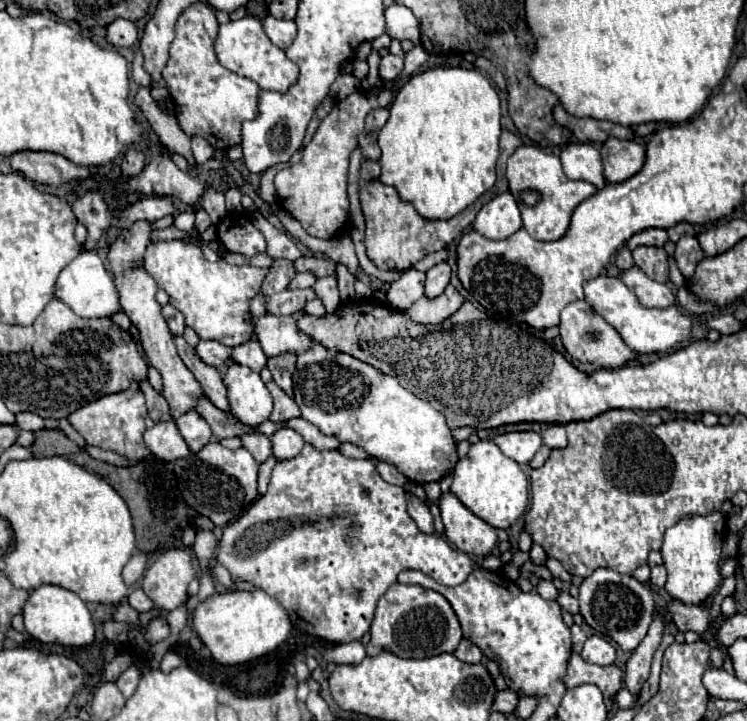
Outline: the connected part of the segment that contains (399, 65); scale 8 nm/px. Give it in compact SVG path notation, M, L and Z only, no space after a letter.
M382 53L380 59L380 67L378 67L378 75L384 81L394 81L404 69L404 57L392 55L392 53Z

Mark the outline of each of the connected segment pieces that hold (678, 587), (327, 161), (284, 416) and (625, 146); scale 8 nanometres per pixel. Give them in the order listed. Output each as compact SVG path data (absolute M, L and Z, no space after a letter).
M714 511L706 517L700 515L684 517L680 523L676 523L666 531L660 553L664 559L664 567L668 571L668 581L664 585L668 595L682 601L684 605L704 607L704 603L710 601L712 593L720 589L722 585L720 555L722 555L724 527L726 527L726 517Z
M356 91L346 99L338 101L336 107L322 119L312 141L304 147L304 157L296 165L286 165L278 171L274 185L278 193L278 205L298 219L304 231L318 239L334 239L342 233L350 219L348 201L348 159L358 147L358 133L364 127L364 119L370 111L386 107L390 103L390 91L378 93Z
M274 381L266 383L266 387L274 397L274 411L270 415L272 421L288 421L288 419L300 417L300 407L296 405L296 401L290 395L286 395Z
M610 137L600 153L604 161L604 175L610 183L620 183L636 175L642 169L646 155L642 145L616 137Z

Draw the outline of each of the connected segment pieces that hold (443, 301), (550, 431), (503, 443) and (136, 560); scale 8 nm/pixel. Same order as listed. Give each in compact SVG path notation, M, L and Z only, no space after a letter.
M448 285L444 289L442 295L430 299L430 297L422 297L420 301L416 301L410 309L406 309L408 317L416 323L424 323L424 325L440 325L440 321L448 319L452 313L456 313L460 309L460 305L464 303L462 295L456 291L454 285Z
M550 425L550 427L544 431L544 443L546 443L550 449L564 447L564 445L566 445L566 427L564 427L564 425Z
M504 433L494 439L500 451L516 463L530 463L542 445L538 433Z
M136 553L124 567L122 577L126 581L126 585L134 585L146 571L146 555L144 553Z

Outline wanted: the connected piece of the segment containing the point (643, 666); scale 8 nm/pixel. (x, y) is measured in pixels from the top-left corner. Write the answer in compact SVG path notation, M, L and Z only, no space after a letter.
M654 617L648 635L644 637L644 641L636 647L636 651L632 653L632 657L626 663L626 675L624 675L624 687L638 697L640 689L644 685L644 681L650 675L650 663L652 663L652 655L660 645L662 639L662 631L664 631L664 623L662 617Z

